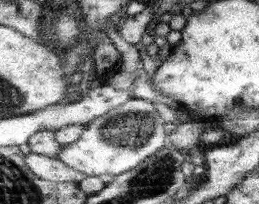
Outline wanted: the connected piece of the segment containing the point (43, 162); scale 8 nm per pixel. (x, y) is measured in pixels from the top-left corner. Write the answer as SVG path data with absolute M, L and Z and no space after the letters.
M30 152L26 157L26 164L34 172L36 177L44 181L54 183L78 183L85 179L86 173L82 173L69 165L64 164L59 158L54 159Z

